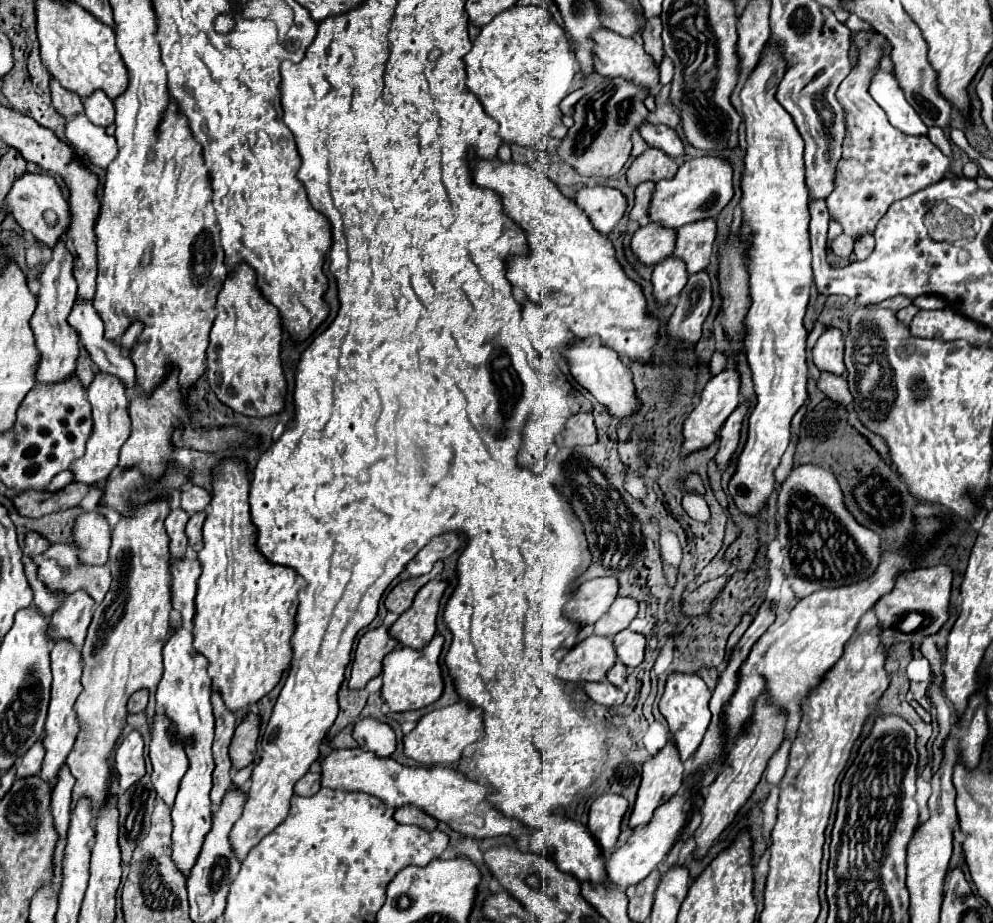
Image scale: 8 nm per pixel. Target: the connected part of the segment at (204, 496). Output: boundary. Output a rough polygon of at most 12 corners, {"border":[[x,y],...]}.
{"border":[[191,485],[181,493],[181,509],[205,511],[211,493]]}

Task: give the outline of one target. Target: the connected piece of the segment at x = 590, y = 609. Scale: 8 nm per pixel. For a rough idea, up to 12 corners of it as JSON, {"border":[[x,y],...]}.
{"border":[[619,579],[577,587],[563,615],[593,625],[619,597]]}

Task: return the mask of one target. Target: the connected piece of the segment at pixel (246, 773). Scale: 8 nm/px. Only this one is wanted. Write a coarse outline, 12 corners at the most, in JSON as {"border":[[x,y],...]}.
{"border":[[259,759],[233,775],[233,785],[245,787]]}

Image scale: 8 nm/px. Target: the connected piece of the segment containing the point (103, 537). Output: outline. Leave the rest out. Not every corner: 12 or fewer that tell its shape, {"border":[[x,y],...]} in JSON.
{"border":[[97,505],[73,525],[83,565],[105,565],[109,521]]}

